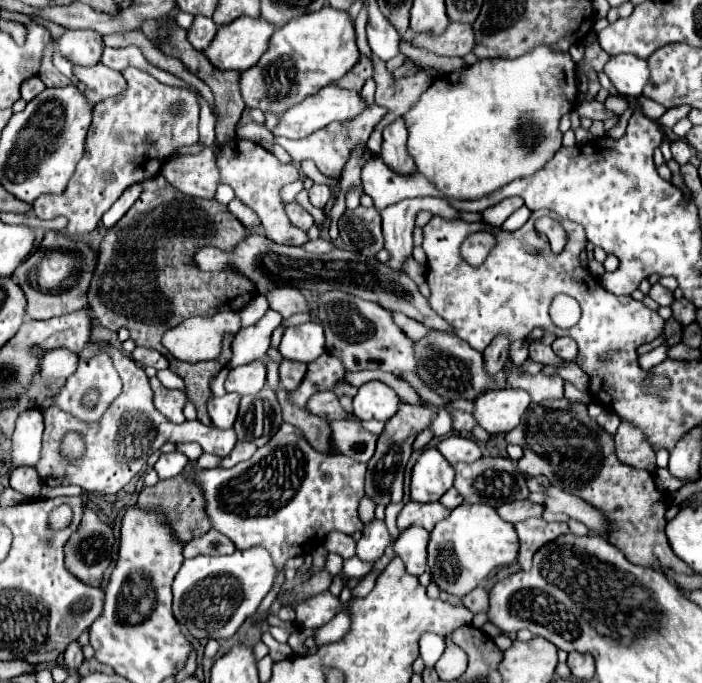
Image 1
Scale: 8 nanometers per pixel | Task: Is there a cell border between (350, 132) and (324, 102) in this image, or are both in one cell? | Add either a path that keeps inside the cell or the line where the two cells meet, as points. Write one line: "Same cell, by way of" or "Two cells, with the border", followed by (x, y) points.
Two cells, with the border (287, 139), (304, 139), (311, 135), (311, 133), (331, 123), (349, 122), (362, 114), (366, 108)

